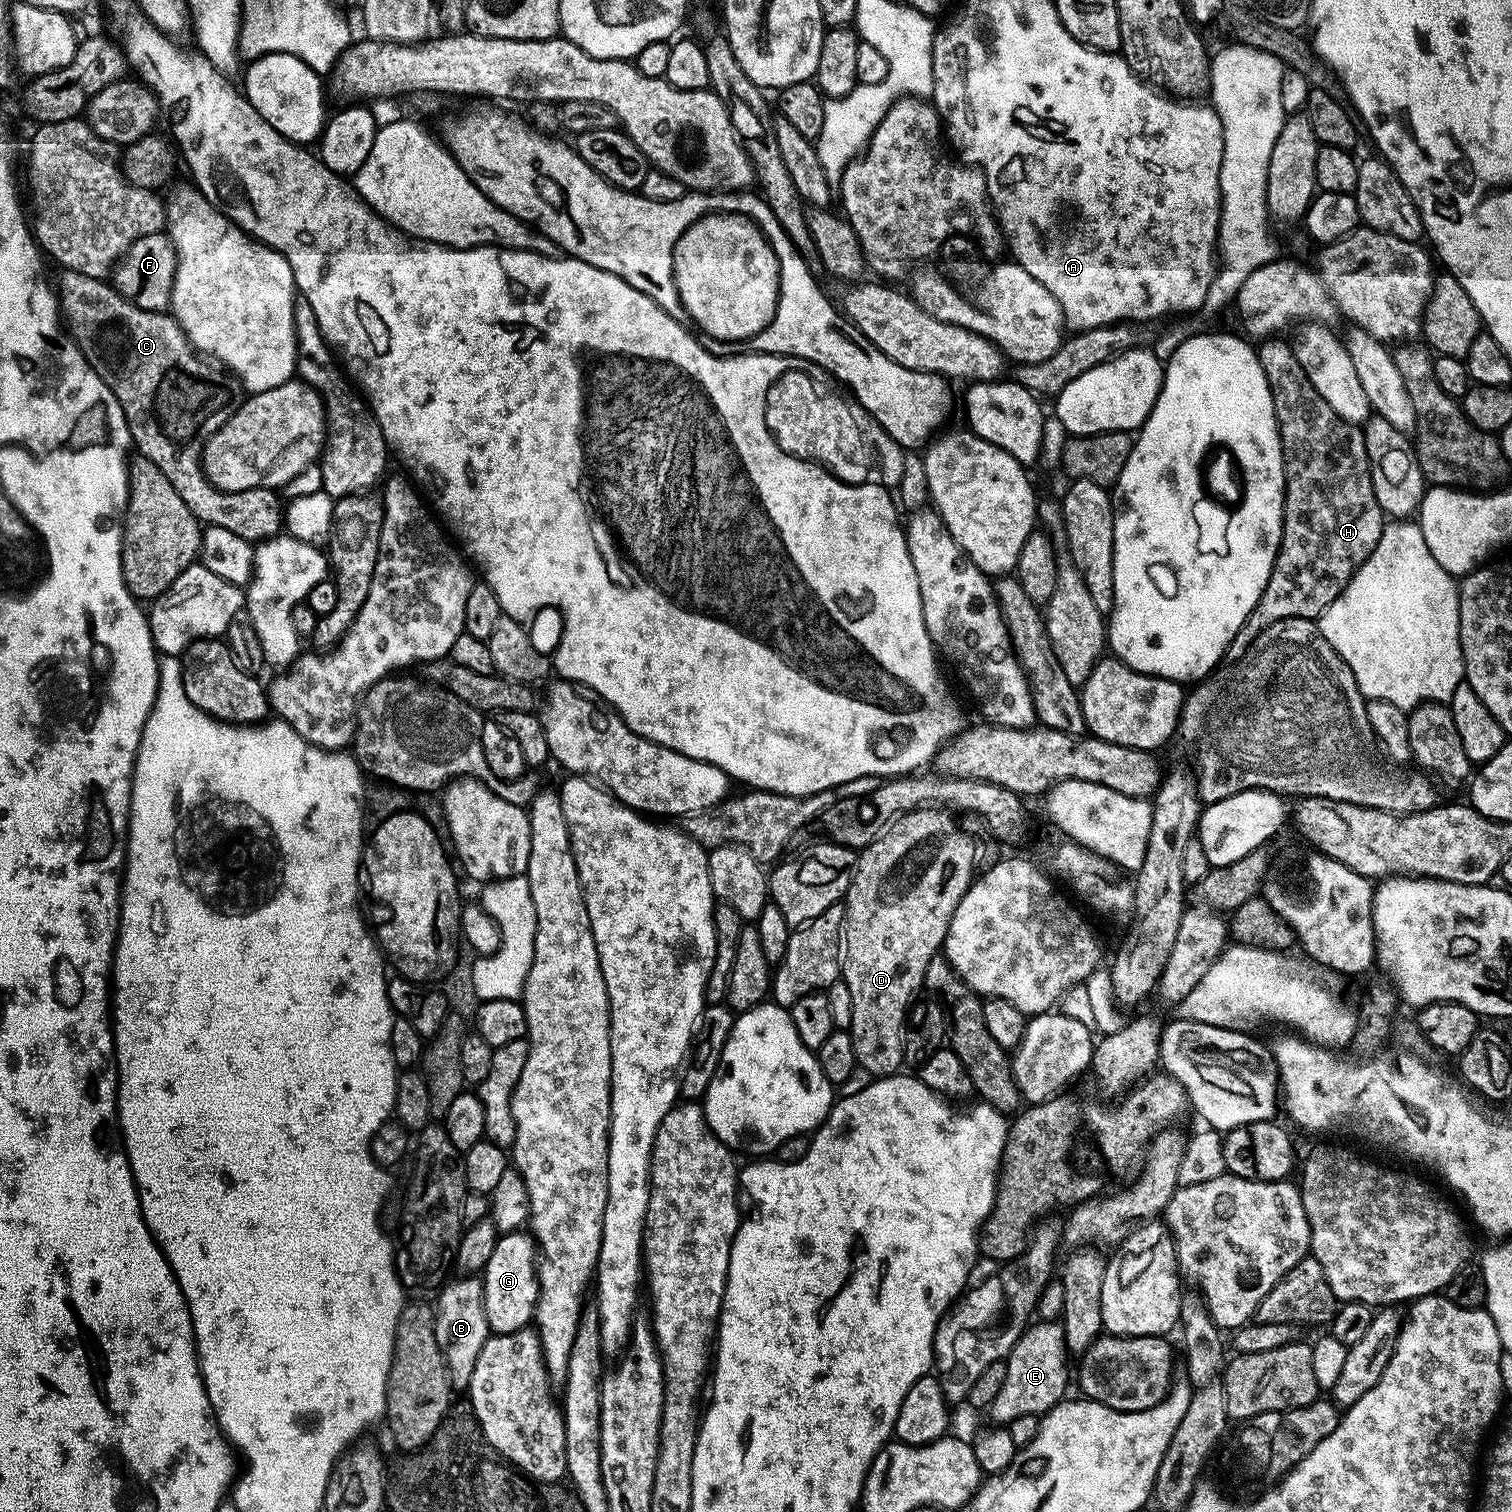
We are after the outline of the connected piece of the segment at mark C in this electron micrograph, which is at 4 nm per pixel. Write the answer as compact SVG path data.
M65 271L63 275L58 287L58 312L66 325L67 335L68 332L72 335L69 337L82 350L86 362L90 362L98 378L102 378L102 382L110 386L114 398L118 398L124 421L128 423L131 443L136 443L135 451L154 462L154 466L158 466L158 470L170 478L170 486L178 490L182 502L190 506L201 525L223 526L226 530L234 530L238 538L249 542L259 542L277 535L282 528L282 504L273 489L261 486L241 492L222 492L205 479L202 471L202 441L210 432L207 420L216 416L215 423L222 425L236 413L238 399L232 393L231 386L224 380L216 381L215 374L194 353L184 332L177 327L171 315L142 310L133 301L117 294L115 288L104 280L70 271Z

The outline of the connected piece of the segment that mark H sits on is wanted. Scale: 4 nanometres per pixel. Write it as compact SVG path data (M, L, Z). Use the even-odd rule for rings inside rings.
M1280 338L1261 339L1264 341L1258 344L1256 357L1272 395L1276 428L1280 432L1284 455L1284 529L1264 593L1228 647L1226 656L1232 662L1243 660L1250 646L1257 643L1260 635L1274 626L1274 622L1288 618L1319 618L1328 609L1330 602L1342 594L1353 573L1371 554L1374 546L1378 546L1378 538L1386 523L1384 511L1378 506L1378 498L1374 494L1372 467L1366 454L1363 431L1342 419L1334 406L1330 406L1330 402L1326 402L1326 398L1314 390L1314 382L1306 378L1306 370L1302 370L1291 343L1276 339Z

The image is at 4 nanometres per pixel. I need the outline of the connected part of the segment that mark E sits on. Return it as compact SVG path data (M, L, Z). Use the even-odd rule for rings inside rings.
M1056 1320L1036 1322L1036 1325L1025 1327L1012 1352L1006 1357L1008 1369L1002 1394L994 1398L990 1415L993 1421L1020 1420L1023 1416L1039 1417L1048 1412L1061 1400L1065 1399L1068 1388L1068 1359L1070 1353L1064 1337L1063 1323Z

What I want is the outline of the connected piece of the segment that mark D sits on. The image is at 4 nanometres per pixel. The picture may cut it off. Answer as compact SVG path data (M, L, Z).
M923 806L913 809L912 812L905 812L897 816L887 829L876 837L873 844L869 844L856 857L856 868L852 872L852 884L848 888L846 903L844 904L844 922L842 932L842 983L850 990L852 999L852 1026L851 1034L854 1042L854 1054L856 1063L861 1068L870 1070L873 1077L883 1078L901 1071L904 1064L904 1033L906 1021L913 1003L915 994L924 984L924 975L930 961L937 959L941 951L944 939L950 926L950 918L958 906L958 902L966 894L966 890L972 884L976 868L976 844L960 829L960 824L951 816L951 811L941 810L936 806Z

